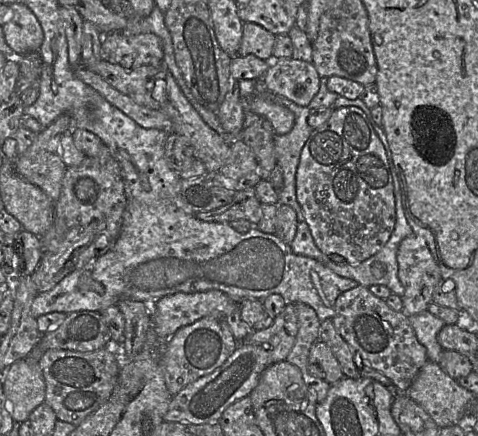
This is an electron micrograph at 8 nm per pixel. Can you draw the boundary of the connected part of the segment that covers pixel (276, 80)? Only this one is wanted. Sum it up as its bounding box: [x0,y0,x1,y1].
[260,57,321,106]

